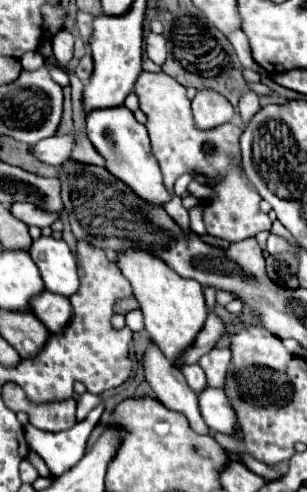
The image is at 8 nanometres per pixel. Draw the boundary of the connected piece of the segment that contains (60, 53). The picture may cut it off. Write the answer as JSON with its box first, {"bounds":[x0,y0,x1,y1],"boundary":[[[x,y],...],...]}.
{"bounds":[51,29,73,65],"boundary":[[[61,29],[51,37],[51,45],[53,45],[53,53],[59,59],[59,63],[67,65],[73,57],[73,35],[69,31]]]}

